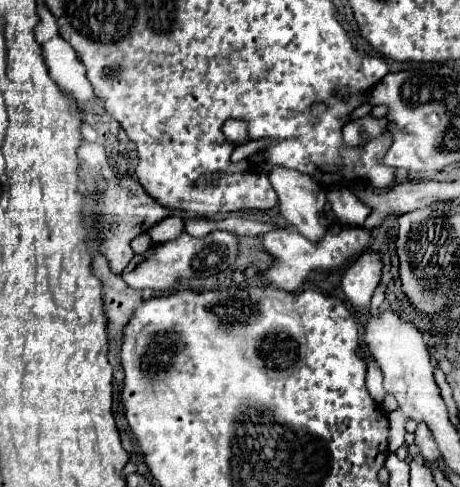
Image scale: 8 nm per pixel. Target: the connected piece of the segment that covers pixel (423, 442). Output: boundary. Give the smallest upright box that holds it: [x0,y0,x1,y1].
[414,424,440,460]

